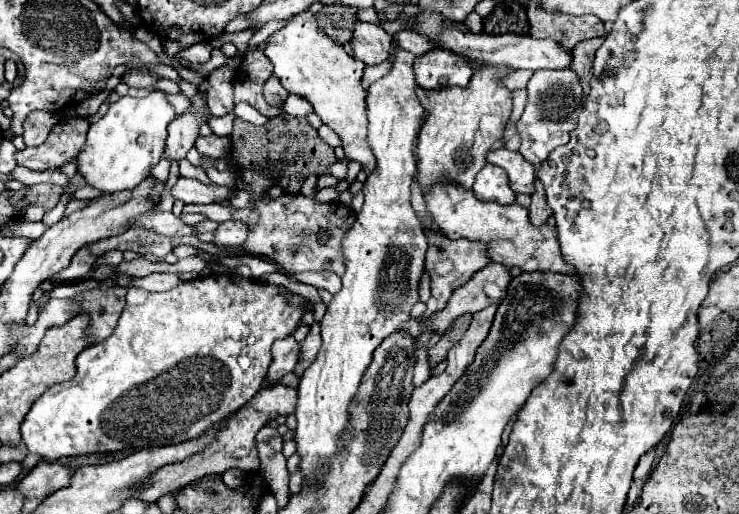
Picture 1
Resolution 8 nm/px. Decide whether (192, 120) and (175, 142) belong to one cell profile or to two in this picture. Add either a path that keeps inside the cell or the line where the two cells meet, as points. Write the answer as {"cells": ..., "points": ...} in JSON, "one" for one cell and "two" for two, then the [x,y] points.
{"cells":"one","points":[[175,130]]}

